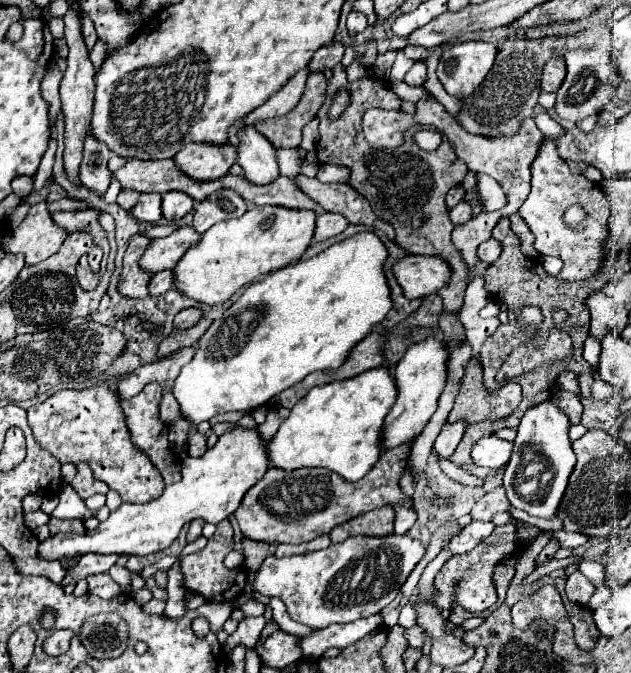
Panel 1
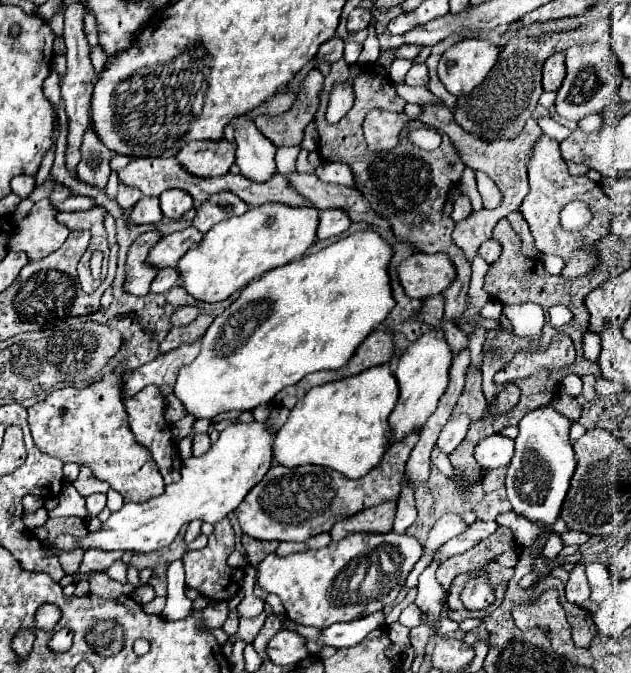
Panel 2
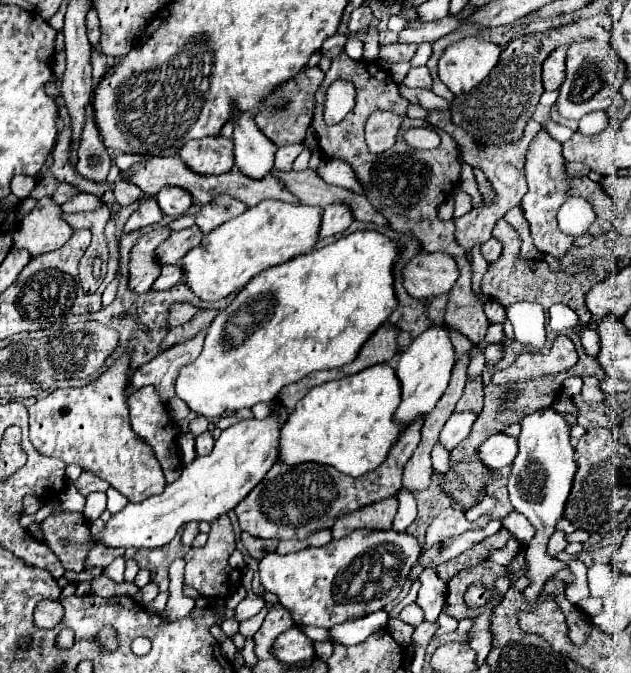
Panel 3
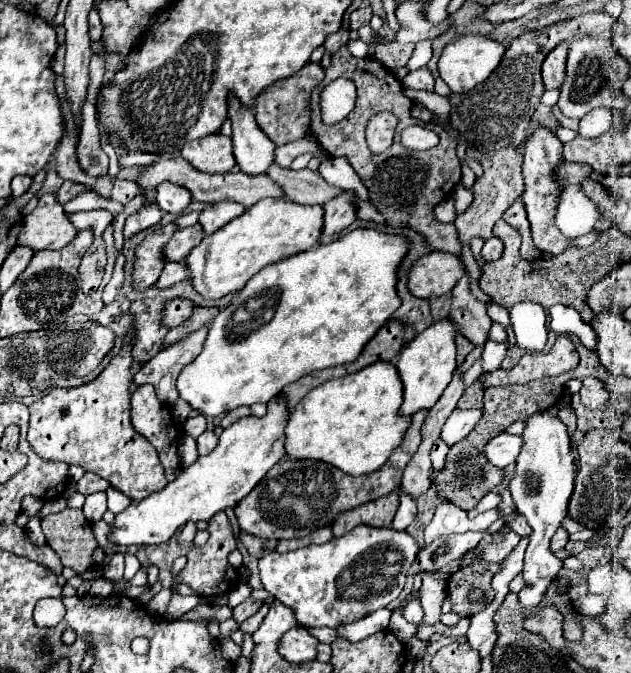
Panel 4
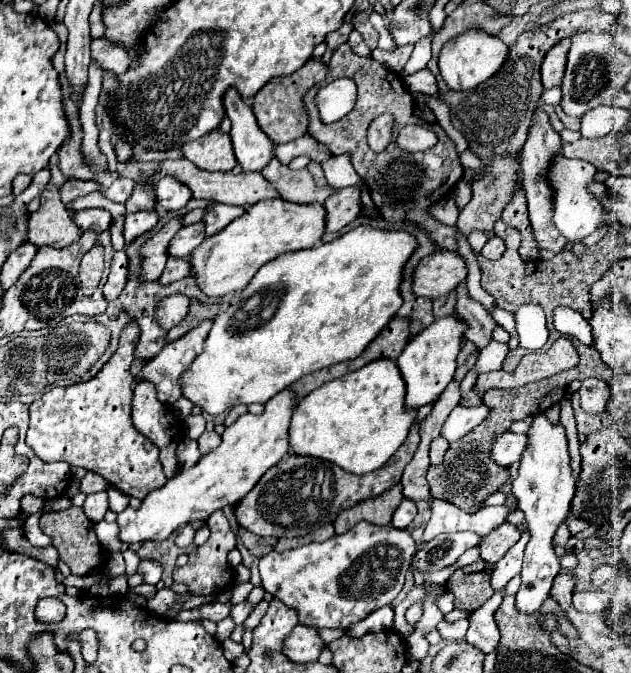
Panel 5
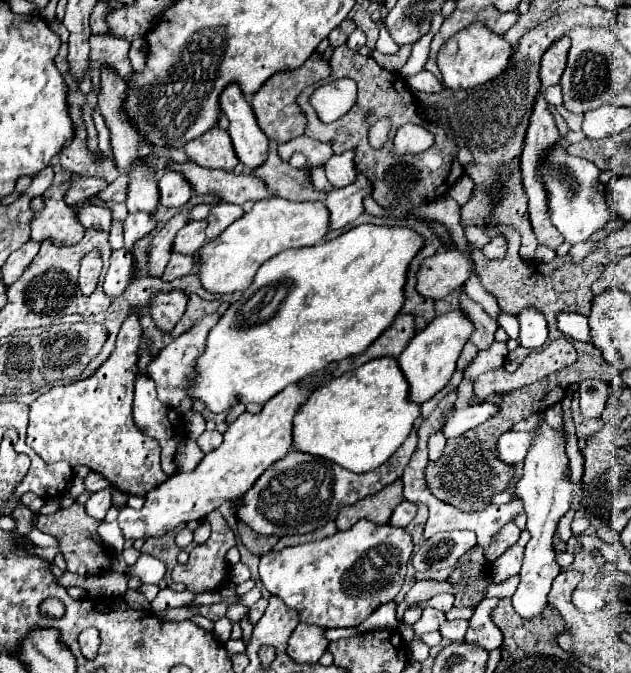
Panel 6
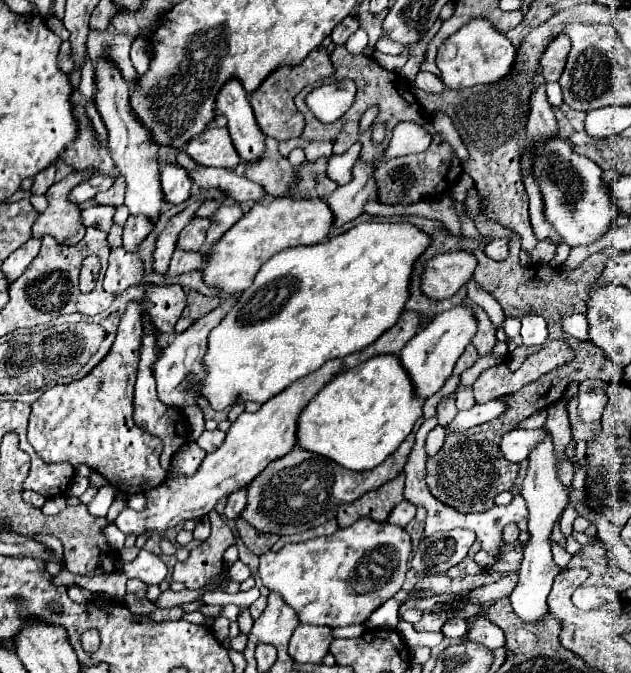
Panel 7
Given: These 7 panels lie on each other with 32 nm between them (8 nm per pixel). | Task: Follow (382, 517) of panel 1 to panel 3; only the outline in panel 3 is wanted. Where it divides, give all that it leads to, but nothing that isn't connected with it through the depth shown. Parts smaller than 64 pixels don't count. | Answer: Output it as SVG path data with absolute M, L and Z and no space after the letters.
M390 496L380 502L368 504L354 512L348 512L336 520L332 526L334 538L344 538L348 532L356 528L370 528L370 530L390 530L394 514L398 510L398 498Z

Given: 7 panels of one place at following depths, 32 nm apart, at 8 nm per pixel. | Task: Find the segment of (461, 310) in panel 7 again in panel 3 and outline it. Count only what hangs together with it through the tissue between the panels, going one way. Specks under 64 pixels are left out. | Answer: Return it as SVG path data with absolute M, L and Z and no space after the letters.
M436 324L414 338L412 344L404 352L400 352L400 358L396 362L396 374L402 384L402 404L396 410L396 420L402 420L408 426L418 414L426 416L444 394L454 364L456 356L446 324Z

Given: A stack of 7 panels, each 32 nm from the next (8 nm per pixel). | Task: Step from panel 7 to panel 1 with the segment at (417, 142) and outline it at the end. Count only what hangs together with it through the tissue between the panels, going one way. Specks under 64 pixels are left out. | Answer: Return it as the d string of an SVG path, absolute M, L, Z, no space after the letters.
M420 130L414 134L414 141L426 151L434 151L442 142L442 135L436 130Z

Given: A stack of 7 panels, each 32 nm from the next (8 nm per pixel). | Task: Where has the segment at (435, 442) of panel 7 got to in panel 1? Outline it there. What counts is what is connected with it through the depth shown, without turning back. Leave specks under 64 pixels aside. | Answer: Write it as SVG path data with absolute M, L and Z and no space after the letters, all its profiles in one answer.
M436 454L436 458L438 458L438 466L440 466L440 470L442 470L448 478L452 478L452 480L464 484L464 486L478 486L478 484L482 484L480 478L470 476L466 470L454 466L450 460L446 460L446 458L442 458L442 456L438 456L438 454Z

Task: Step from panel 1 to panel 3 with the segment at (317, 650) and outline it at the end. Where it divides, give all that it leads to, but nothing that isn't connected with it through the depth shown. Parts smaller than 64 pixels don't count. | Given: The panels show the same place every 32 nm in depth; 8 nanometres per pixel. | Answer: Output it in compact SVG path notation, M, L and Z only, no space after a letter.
M378 610L378 612L372 612L364 618L360 618L360 620L354 620L348 624L338 624L338 626L330 628L330 636L334 642L352 646L352 644L364 642L370 634L384 630L386 626L388 626L388 612Z

